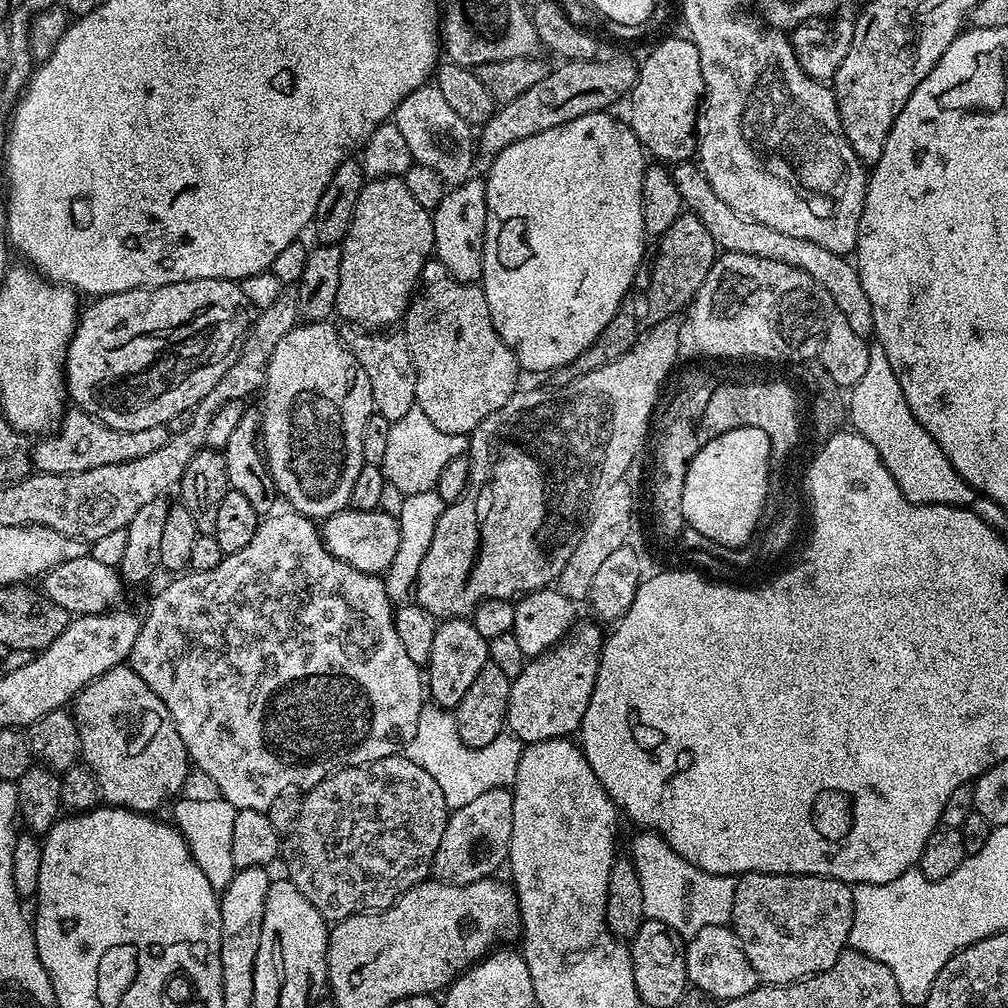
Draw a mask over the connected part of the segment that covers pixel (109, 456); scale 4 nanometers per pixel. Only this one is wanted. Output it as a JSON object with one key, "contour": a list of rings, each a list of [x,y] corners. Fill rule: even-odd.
{"contour":[[[72,410],[63,417],[55,431],[37,439],[40,440],[37,444],[35,441],[31,449],[32,467],[37,473],[66,474],[94,470],[98,466],[125,464],[131,461],[128,452],[132,452],[132,460],[142,458],[160,449],[161,446],[166,446],[168,439],[170,439],[170,433],[163,424],[150,426],[150,430],[114,430],[84,412]],[[120,440],[124,440],[124,448],[108,448],[108,444],[120,444]],[[148,440],[152,440],[152,444],[148,444]],[[132,444],[136,444],[136,448],[132,448]]]}

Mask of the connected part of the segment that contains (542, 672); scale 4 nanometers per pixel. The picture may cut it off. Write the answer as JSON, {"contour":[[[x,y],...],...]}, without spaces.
{"contour":[[[577,623],[574,628],[576,636],[569,635],[551,650],[531,657],[525,663],[524,672],[512,680],[506,728],[525,745],[536,744],[540,740],[559,740],[579,733],[586,706],[590,706],[600,652],[606,639],[605,633],[600,633],[601,625],[591,623]]]}

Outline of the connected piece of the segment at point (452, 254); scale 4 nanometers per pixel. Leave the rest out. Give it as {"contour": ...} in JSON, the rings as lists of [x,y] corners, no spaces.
{"contour":[[[469,178],[463,184],[449,187],[444,193],[442,202],[431,209],[432,225],[434,226],[434,256],[441,260],[450,270],[450,274],[463,284],[477,283],[484,275],[484,235],[486,234],[486,190],[484,180]]]}

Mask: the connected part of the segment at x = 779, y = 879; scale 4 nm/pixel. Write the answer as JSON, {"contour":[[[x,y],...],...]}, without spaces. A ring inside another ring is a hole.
{"contour":[[[746,872],[734,890],[730,927],[742,942],[750,966],[764,984],[793,984],[815,972],[830,970],[849,947],[848,935],[854,918],[853,889],[829,876],[779,876],[773,872]]]}

